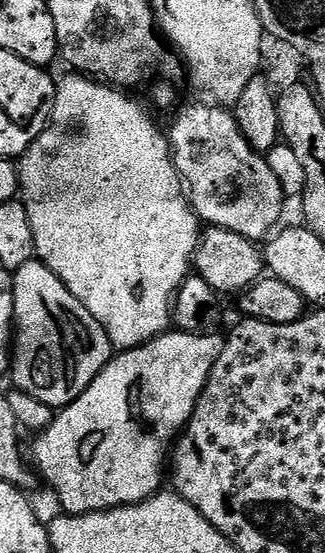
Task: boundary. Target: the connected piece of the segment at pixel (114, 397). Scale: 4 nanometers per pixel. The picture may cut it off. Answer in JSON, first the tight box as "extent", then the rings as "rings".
{"extent":[32,330,225,516],"rings":[[[169,330],[141,348],[113,355],[87,390],[75,402],[57,411],[51,426],[35,437],[32,456],[36,459],[34,468],[39,479],[56,491],[65,513],[85,516],[87,512],[108,512],[126,504],[141,504],[161,491],[160,479],[166,476],[166,453],[194,414],[194,406],[210,378],[214,362],[218,362],[218,354],[222,354],[224,342],[225,337],[220,334],[195,336]]]}

